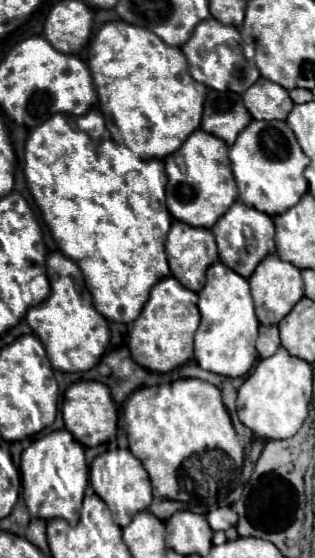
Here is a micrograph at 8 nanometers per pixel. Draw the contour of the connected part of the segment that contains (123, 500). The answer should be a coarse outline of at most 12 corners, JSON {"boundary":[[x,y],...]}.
{"boundary":[[130,450],[94,458],[90,484],[124,528],[152,502]]}

